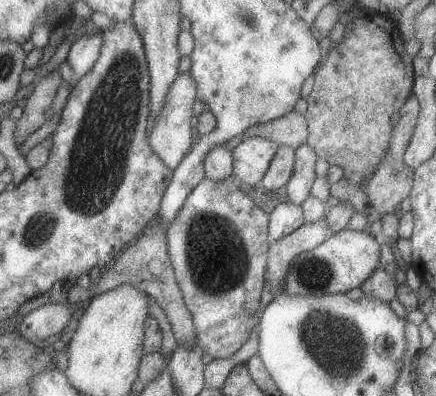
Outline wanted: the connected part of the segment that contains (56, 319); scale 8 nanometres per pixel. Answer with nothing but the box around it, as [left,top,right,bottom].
[16,301,72,343]

